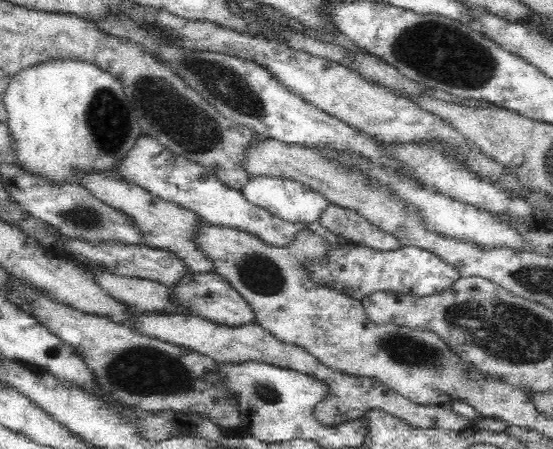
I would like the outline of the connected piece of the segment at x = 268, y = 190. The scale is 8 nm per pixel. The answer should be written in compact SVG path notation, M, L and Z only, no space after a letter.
M270 176L251 177L240 192L253 205L269 210L271 214L280 217L284 222L312 224L319 221L322 213L334 203L331 203L318 191L306 187L295 180Z

